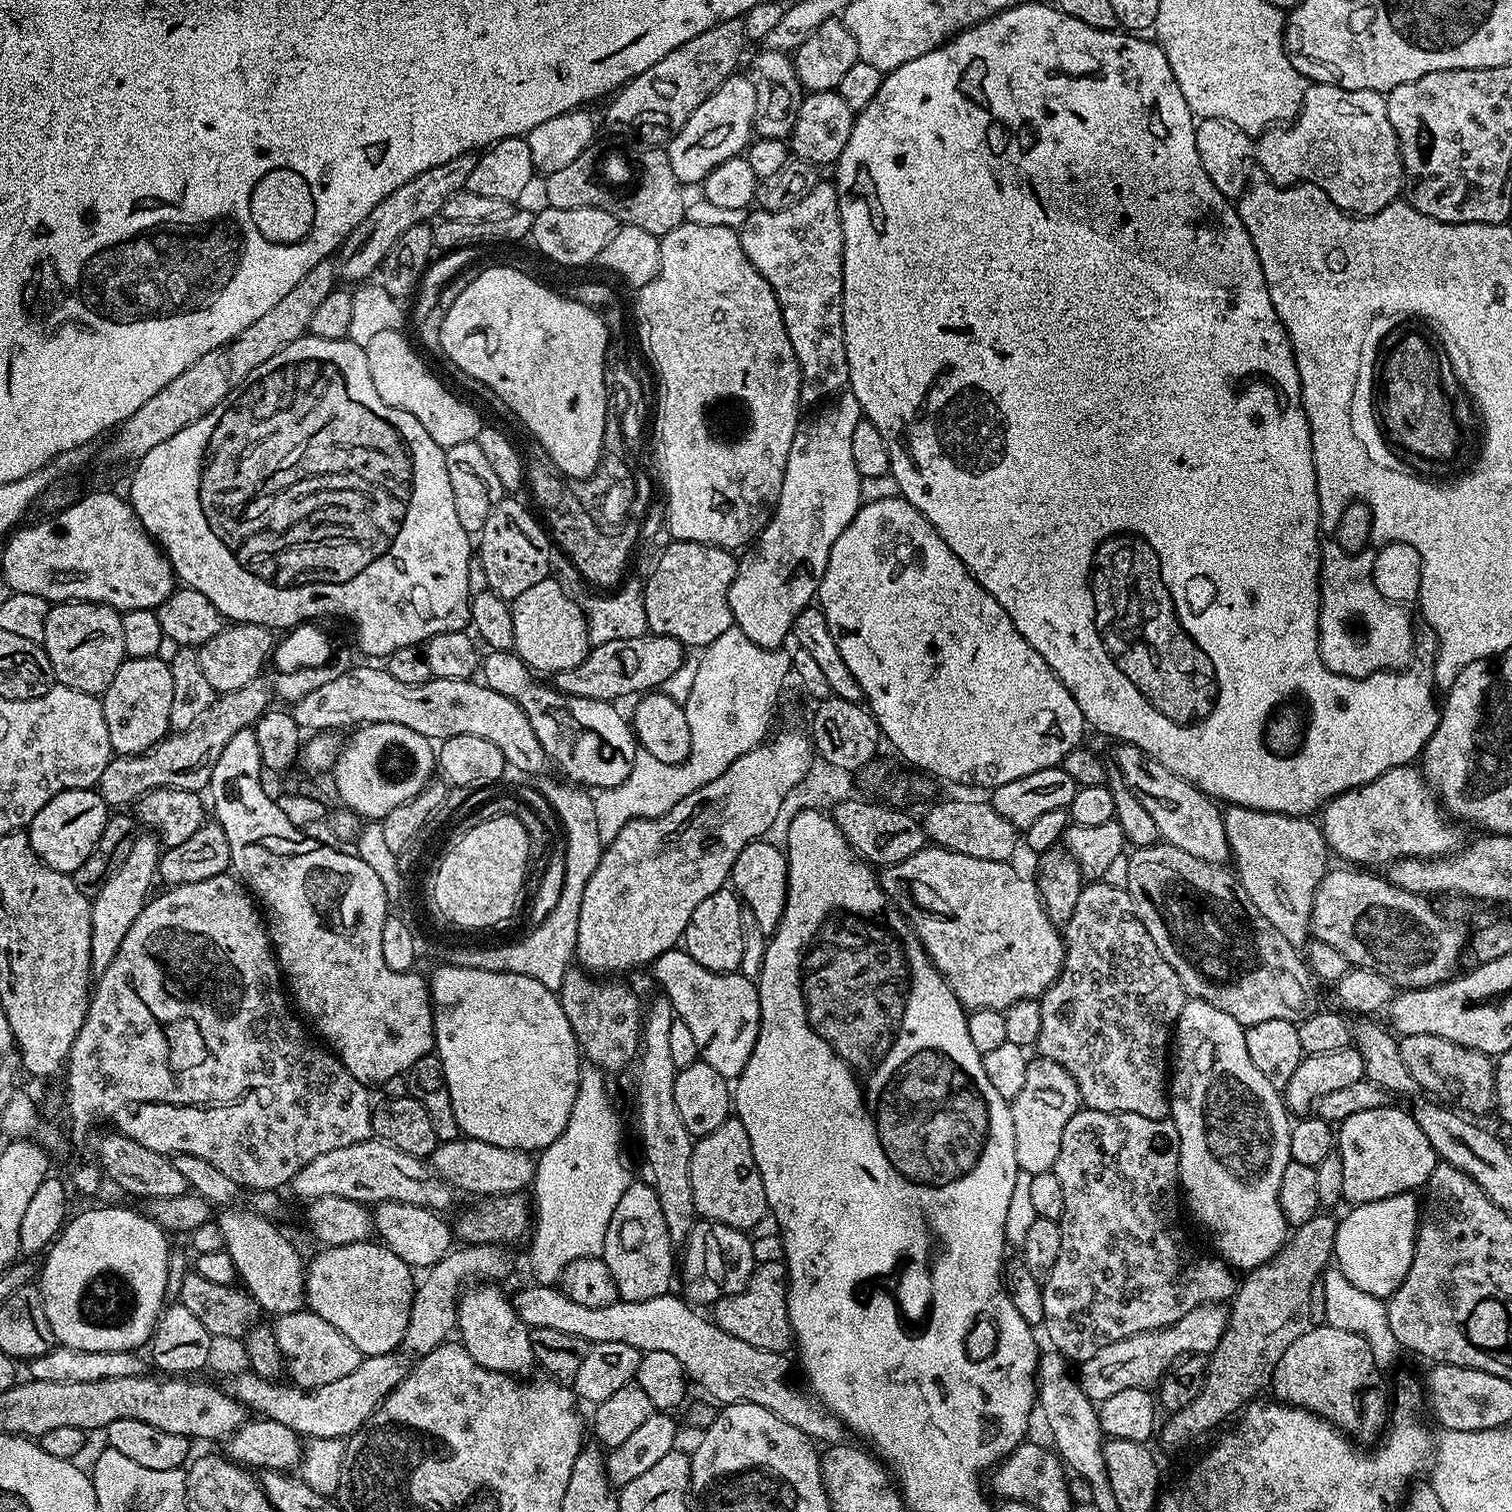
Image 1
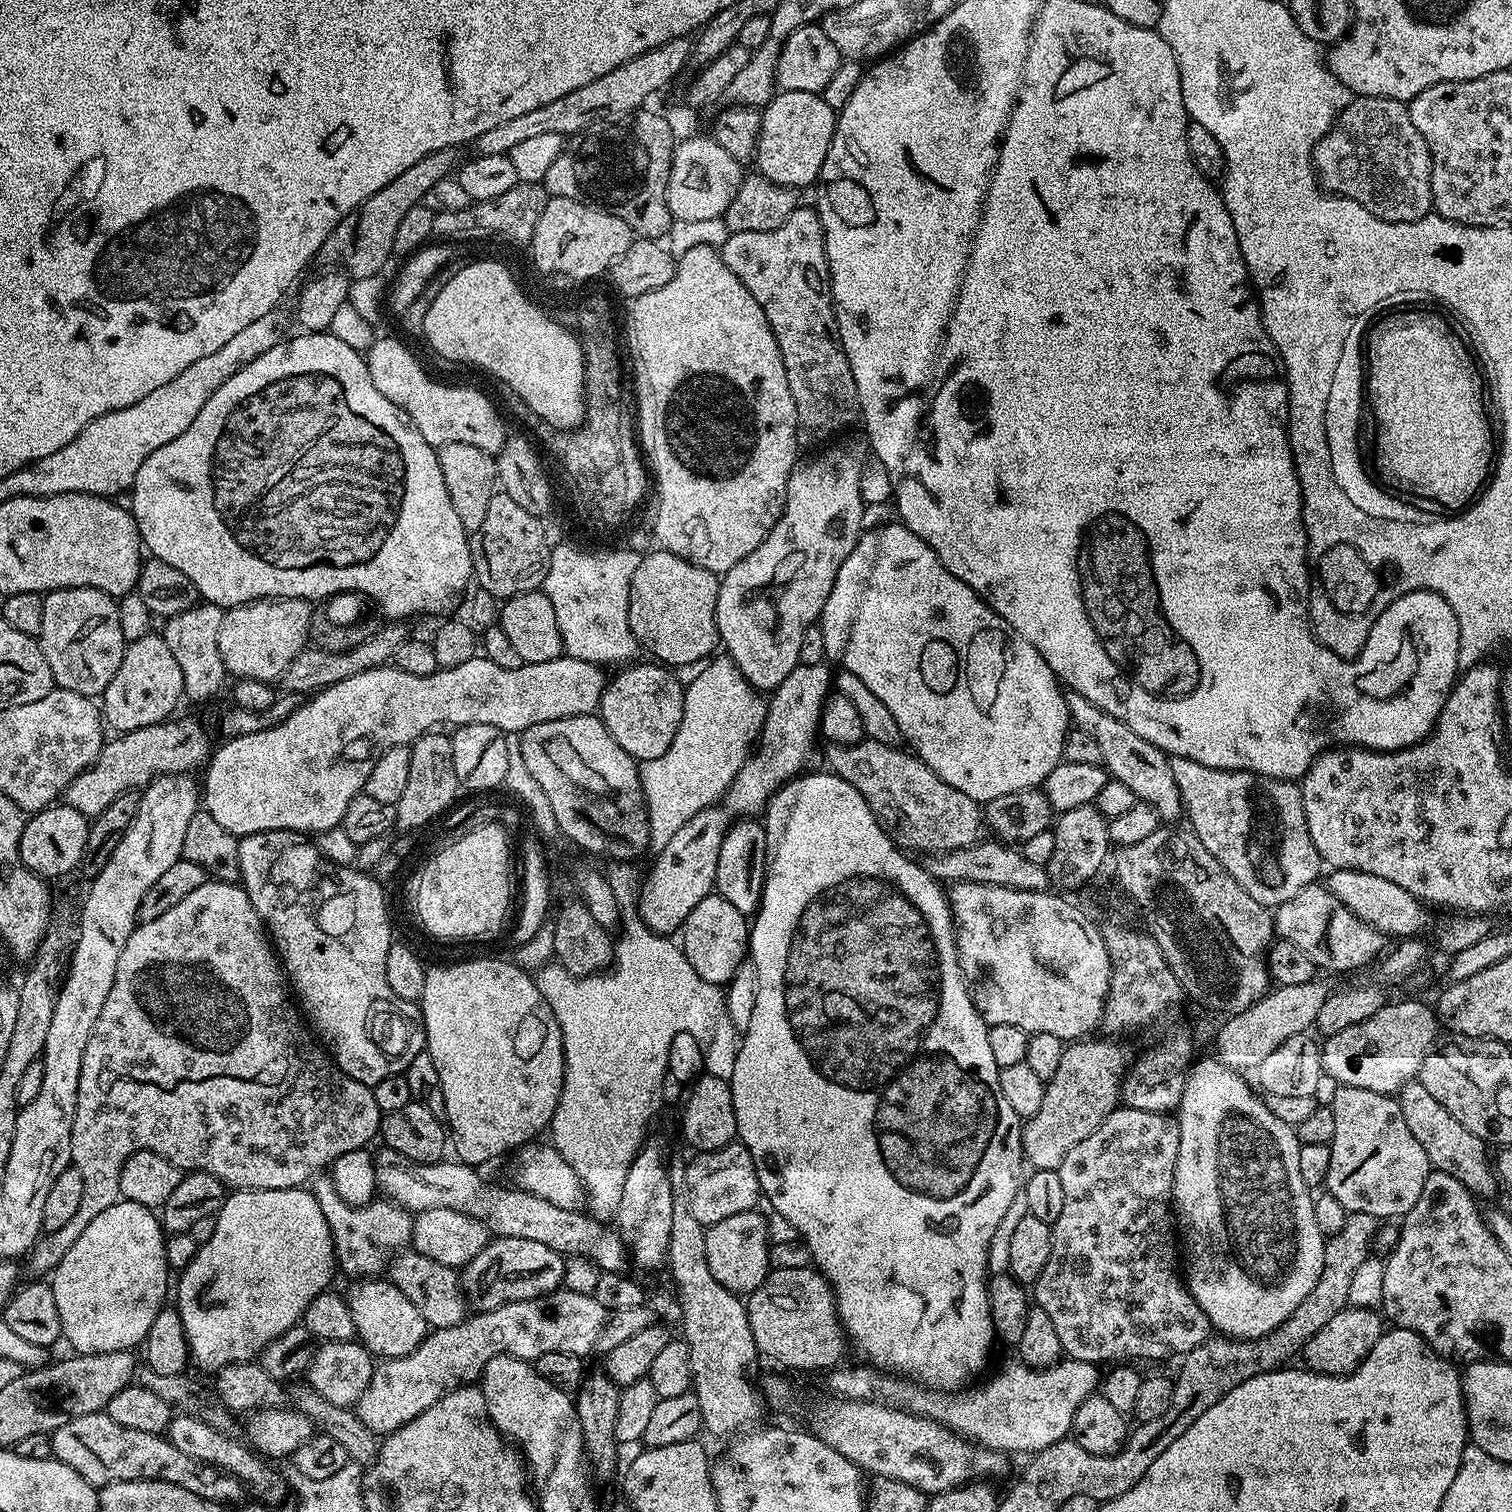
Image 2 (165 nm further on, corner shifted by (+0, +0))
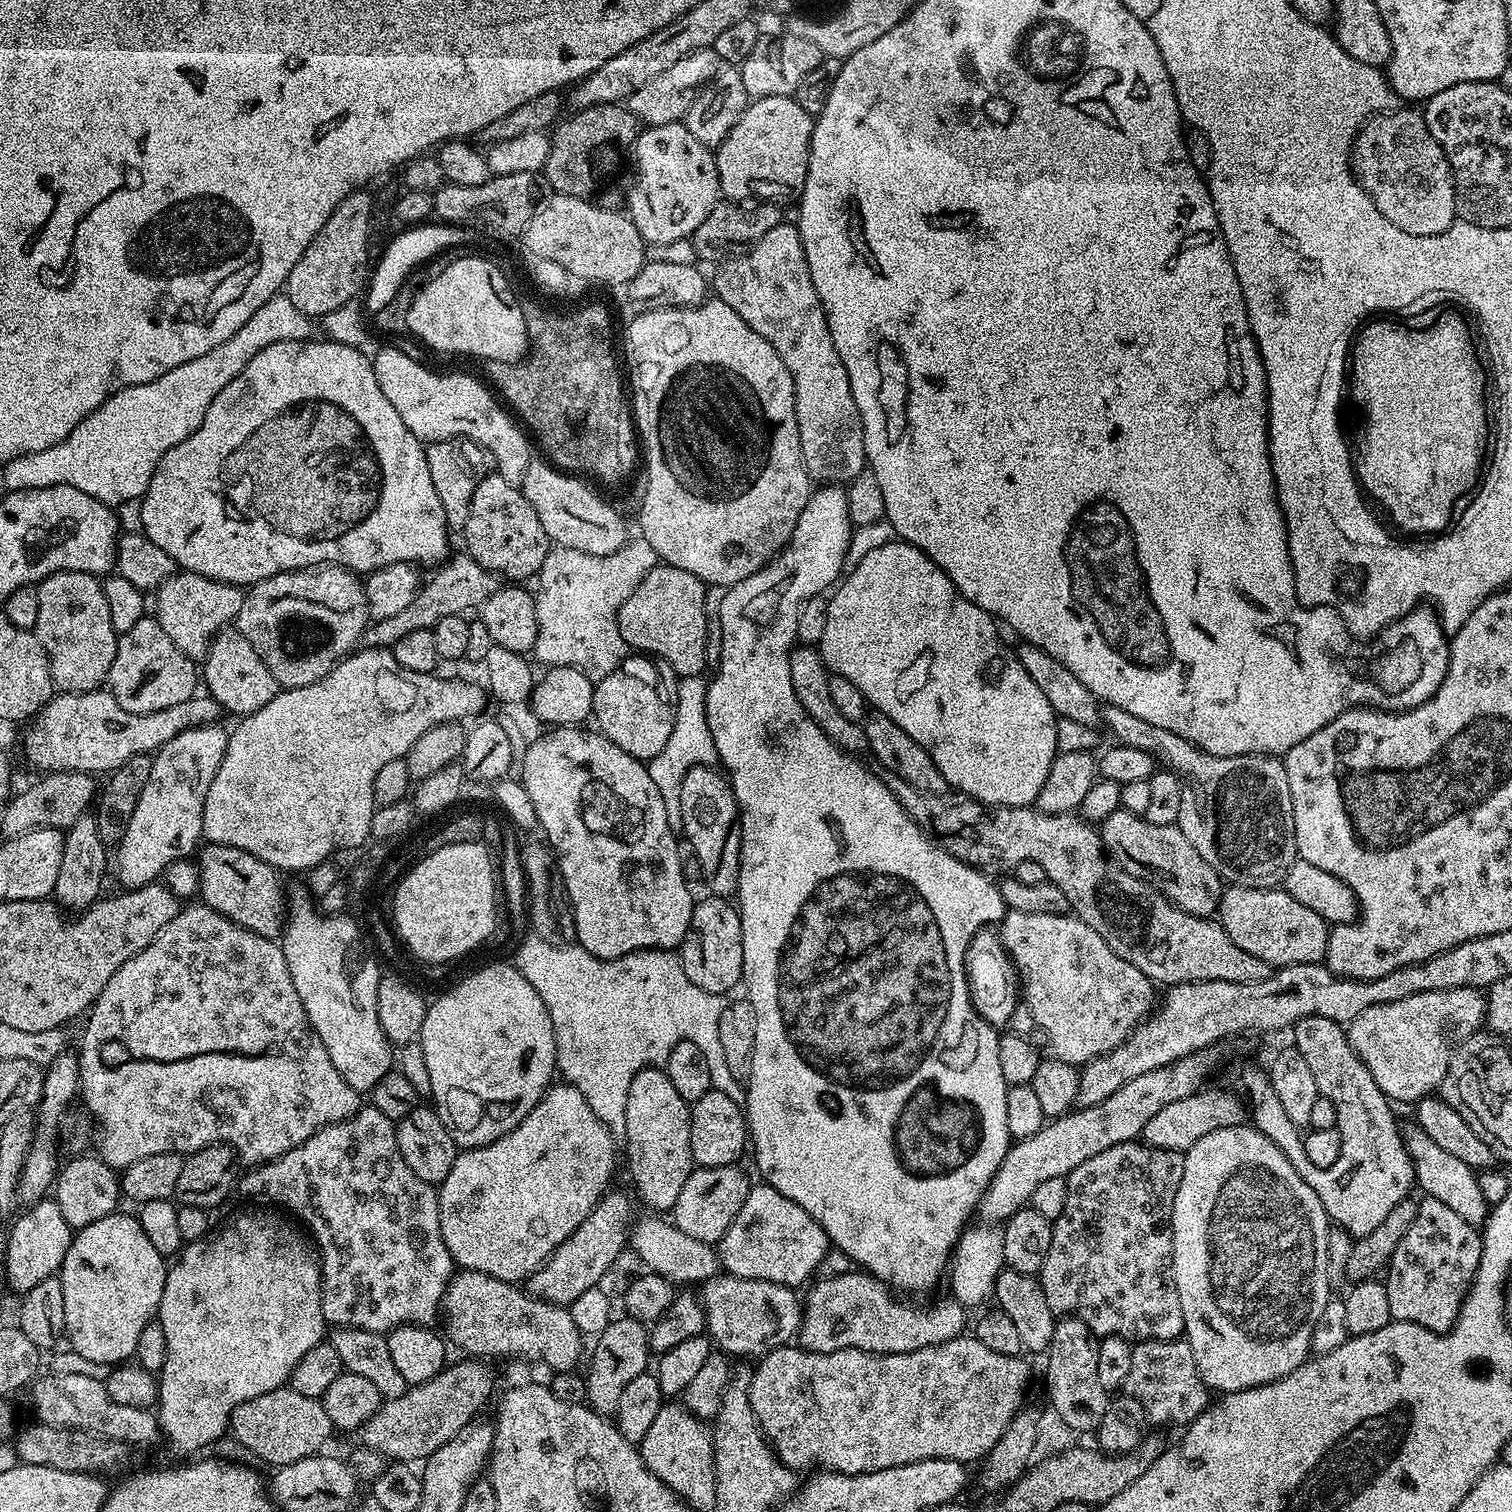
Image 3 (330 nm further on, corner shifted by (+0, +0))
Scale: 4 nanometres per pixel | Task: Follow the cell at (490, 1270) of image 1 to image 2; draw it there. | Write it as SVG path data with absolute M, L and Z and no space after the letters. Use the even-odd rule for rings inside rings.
M498 1236L489 1239L488 1245L478 1254L474 1254L472 1261L465 1264L462 1269L462 1284L466 1289L466 1299L476 1312L489 1312L510 1302L526 1302L530 1298L542 1298L563 1285L565 1263L565 1257L561 1253L550 1250L550 1246L542 1246L542 1242L530 1242L530 1238Z

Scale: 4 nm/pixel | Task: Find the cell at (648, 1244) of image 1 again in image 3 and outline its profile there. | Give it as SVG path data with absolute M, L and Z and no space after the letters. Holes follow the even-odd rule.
M663 1067L644 1068L634 1074L630 1094L626 1094L626 1126L622 1140L622 1156L628 1159L628 1172L638 1195L648 1210L671 1210L678 1202L678 1193L686 1186L686 1178L693 1170L690 1154L689 1104L674 1090Z

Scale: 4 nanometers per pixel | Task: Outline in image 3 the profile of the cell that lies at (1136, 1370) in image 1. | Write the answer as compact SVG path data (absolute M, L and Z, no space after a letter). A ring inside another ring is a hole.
M972 1334L959 1336L945 1344L936 1344L933 1348L923 1348L906 1354L886 1354L885 1356L873 1356L857 1348L834 1350L833 1352L805 1352L799 1346L785 1346L764 1353L757 1364L760 1365L757 1366L756 1373L753 1371L748 1381L750 1406L758 1418L760 1429L768 1437L768 1443L772 1445L777 1458L780 1459L780 1463L793 1470L808 1468L807 1470L827 1470L851 1476L934 1458L946 1458L961 1462L983 1461L989 1450L998 1442L998 1438L1002 1438L1006 1426L1010 1426L1010 1422L1025 1403L1024 1391L1028 1388L1028 1364L1024 1358L997 1354L994 1350L990 1350L990 1346L982 1346L982 1342Z

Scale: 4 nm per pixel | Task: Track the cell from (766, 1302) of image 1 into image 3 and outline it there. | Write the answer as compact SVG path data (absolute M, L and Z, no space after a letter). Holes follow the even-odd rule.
M867 1270L817 1279L808 1290L808 1297L805 1295L802 1300L798 1333L799 1347L805 1352L857 1348L873 1356L906 1354L945 1344L966 1332L964 1323L969 1313L964 1305L951 1298L936 1300L933 1304L911 1304L908 1301L911 1299L894 1294L889 1285Z

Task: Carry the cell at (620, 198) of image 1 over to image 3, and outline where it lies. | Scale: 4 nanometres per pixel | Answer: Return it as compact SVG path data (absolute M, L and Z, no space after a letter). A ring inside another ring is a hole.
M623 103L599 104L568 115L551 129L550 154L544 163L542 176L553 193L592 198L595 197L596 187L607 176L615 174L620 164L620 147L623 144L635 145L642 128L635 114Z

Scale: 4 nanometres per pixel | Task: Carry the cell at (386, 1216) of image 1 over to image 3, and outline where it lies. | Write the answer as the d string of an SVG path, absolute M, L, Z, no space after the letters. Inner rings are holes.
M553 1083L534 1106L534 1110L530 1110L530 1114L526 1114L526 1118L522 1118L522 1122L518 1126L514 1126L512 1132L506 1133L502 1138L498 1138L486 1146L457 1151L454 1166L450 1166L450 1174L446 1174L446 1178L438 1186L442 1238L446 1242L446 1250L450 1250L453 1265L469 1272L490 1274L490 1278L498 1278L499 1280L527 1281L528 1277L533 1276L552 1257L552 1251L562 1242L566 1242L566 1238L570 1238L570 1234L574 1234L574 1230L578 1230L578 1226L582 1226L585 1218L595 1210L600 1197L609 1191L611 1184L608 1183L611 1182L612 1175L616 1172L616 1156L618 1160L617 1137L613 1136L612 1131L599 1120L594 1114L594 1110L590 1110L584 1095L573 1084Z

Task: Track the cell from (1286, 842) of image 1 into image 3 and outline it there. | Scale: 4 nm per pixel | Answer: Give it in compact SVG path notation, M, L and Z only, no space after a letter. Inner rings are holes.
M1113 704L1103 705L1102 724L1106 732L1108 727L1115 743L1150 754L1167 771L1175 772L1184 781L1178 826L1182 834L1190 838L1190 846L1194 846L1194 850L1198 850L1198 854L1202 854L1202 858L1214 866L1220 877L1229 885L1241 884L1247 888L1269 889L1283 885L1290 866L1298 858L1290 782L1286 778L1283 759L1274 756L1212 756L1208 752L1201 752L1186 738L1170 734L1170 730L1162 730L1162 726L1145 722L1143 718L1130 714L1130 710L1122 710Z

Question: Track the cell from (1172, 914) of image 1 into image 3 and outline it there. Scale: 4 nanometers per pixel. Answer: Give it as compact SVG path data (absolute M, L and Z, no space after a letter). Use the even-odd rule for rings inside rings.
M1121 810L1111 812L1105 820L1099 821L1098 831L1104 849L1113 860L1118 862L1118 866L1122 866L1122 870L1126 870L1126 874L1134 874L1134 878L1151 881L1159 892L1164 893L1168 901L1176 904L1183 912L1208 918L1217 911L1220 895L1225 889L1222 877L1214 870L1214 866L1210 866L1210 862L1206 862L1206 858L1202 858L1202 854L1198 854L1198 850L1194 850L1194 846L1190 846L1190 838L1182 834L1179 826L1176 824L1154 826L1154 822L1145 820L1142 816L1135 816Z

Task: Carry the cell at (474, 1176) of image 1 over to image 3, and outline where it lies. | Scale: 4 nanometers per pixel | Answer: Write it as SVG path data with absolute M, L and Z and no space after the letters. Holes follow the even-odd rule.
M648 1214L645 1220L637 1219L630 1229L630 1248L636 1251L647 1271L658 1273L676 1286L699 1286L721 1271L720 1257L713 1245L690 1238L671 1219L659 1220L656 1216L659 1215Z

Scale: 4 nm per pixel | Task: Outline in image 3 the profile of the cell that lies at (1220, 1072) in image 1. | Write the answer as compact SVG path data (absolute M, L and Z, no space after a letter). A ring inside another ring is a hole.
M1247 1123L1238 1126L1226 1126L1206 1134L1206 1138L1198 1138L1194 1146L1184 1153L1184 1169L1182 1170L1182 1186L1178 1186L1178 1194L1174 1198L1172 1211L1172 1277L1178 1290L1178 1298L1182 1302L1182 1318L1184 1319L1184 1336L1187 1339L1196 1369L1209 1389L1217 1393L1241 1392L1257 1388L1263 1384L1272 1384L1275 1380L1286 1378L1304 1361L1309 1359L1312 1348L1312 1331L1316 1323L1324 1316L1328 1308L1328 1229L1330 1221L1324 1213L1322 1202L1318 1202L1318 1194L1306 1186L1306 1182L1294 1170L1290 1158L1259 1132L1256 1127Z

